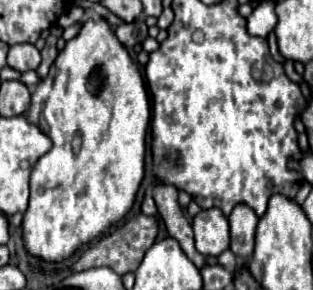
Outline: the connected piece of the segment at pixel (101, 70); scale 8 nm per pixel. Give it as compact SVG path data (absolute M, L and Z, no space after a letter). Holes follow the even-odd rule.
M100 17L98 21L86 19L78 35L70 39L58 53L52 65L52 75L40 81L32 95L28 121L38 125L46 135L50 133L52 149L38 159L30 175L30 205L22 221L24 247L36 257L56 263L74 255L74 251L82 243L92 241L94 237L102 235L112 223L120 221L130 211L144 177L144 139L150 123L150 99L140 71L136 69L128 51L116 39L112 25L104 17ZM76 131L80 131L82 143L78 153L74 151L74 155L70 157L70 147Z

